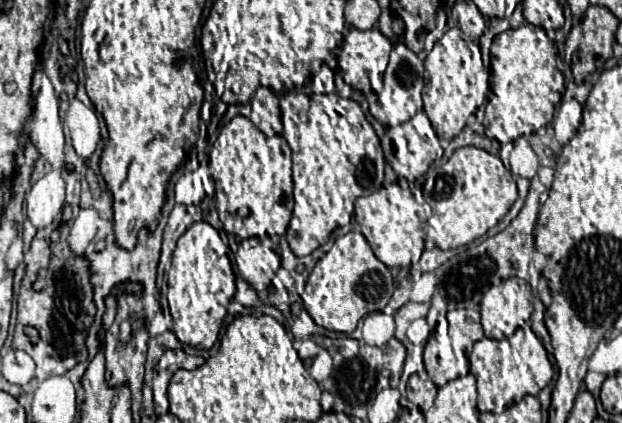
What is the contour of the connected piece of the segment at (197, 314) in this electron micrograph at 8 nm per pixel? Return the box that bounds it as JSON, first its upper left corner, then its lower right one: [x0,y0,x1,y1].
[167,222,235,350]

